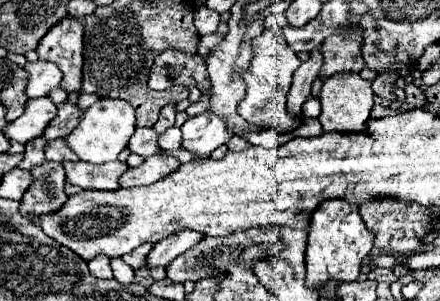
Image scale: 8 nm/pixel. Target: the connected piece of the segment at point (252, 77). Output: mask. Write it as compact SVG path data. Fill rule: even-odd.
M267 28L261 36L257 36L253 40L253 58L251 58L251 68L243 74L243 80L247 84L247 94L245 98L239 102L239 114L255 124L255 126L263 126L263 130L279 130L279 132L291 132L295 128L299 128L305 120L303 112L299 118L291 118L291 114L287 114L287 94L289 94L289 86L293 80L293 74L297 70L297 66L301 64L301 60L297 58L297 54L287 46L287 40L283 38L283 34L275 28Z

